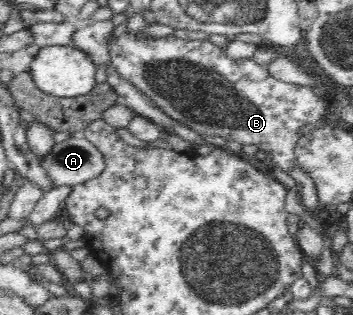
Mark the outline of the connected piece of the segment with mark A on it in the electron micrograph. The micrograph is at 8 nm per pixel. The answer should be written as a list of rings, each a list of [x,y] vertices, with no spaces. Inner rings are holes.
[[[79,134],[56,143],[46,157],[38,157],[38,162],[54,182],[54,187],[84,183],[98,177],[106,167],[102,152]]]

